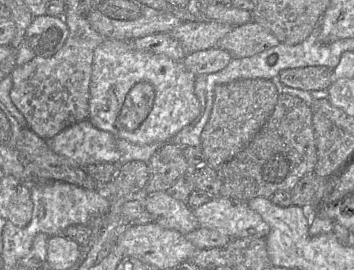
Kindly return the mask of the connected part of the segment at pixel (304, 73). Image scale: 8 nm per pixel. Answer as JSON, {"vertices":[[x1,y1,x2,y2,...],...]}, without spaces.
{"vertices":[[308,66,282,70,278,83,304,90,328,90,331,84,332,70,324,66]]}

